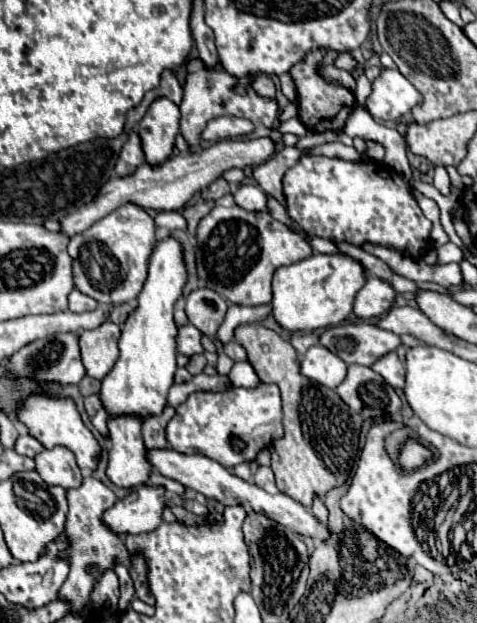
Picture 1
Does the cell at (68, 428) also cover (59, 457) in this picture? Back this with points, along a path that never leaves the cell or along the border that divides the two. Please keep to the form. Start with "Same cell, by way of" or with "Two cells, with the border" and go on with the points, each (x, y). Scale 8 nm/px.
Two cells, with the border (45, 449), (55, 448), (56, 446), (68, 448), (68, 450), (74, 453), (78, 466), (85, 474)

